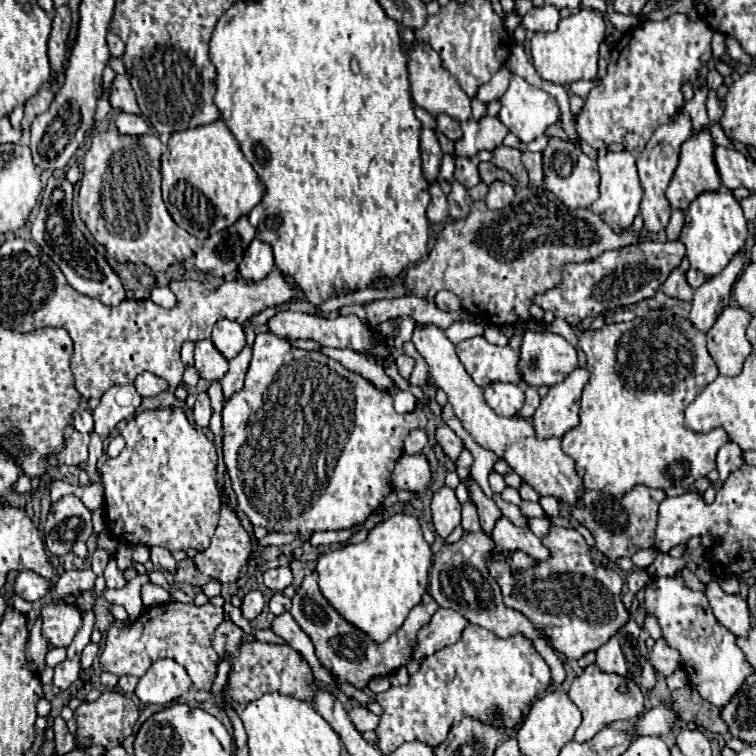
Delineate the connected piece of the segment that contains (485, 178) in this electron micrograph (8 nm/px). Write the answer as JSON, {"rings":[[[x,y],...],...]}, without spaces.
{"rings":[[[480,162],[480,178],[482,178],[482,182],[486,182],[486,184],[492,184],[494,180],[502,180],[502,182],[512,184],[512,186],[516,184],[516,180],[514,180],[506,170],[494,168],[492,162]]]}

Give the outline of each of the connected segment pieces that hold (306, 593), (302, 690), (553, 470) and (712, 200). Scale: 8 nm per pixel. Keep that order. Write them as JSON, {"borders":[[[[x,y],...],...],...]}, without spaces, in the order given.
{"borders":[[[[316,572],[308,574],[304,578],[302,586],[296,590],[296,596],[292,598],[290,614],[294,616],[294,620],[298,622],[298,626],[314,642],[318,660],[326,668],[330,668],[334,674],[338,674],[342,680],[354,684],[358,690],[366,688],[368,682],[374,676],[390,676],[398,668],[406,666],[412,660],[412,656],[414,656],[414,648],[416,648],[416,640],[418,640],[418,630],[424,628],[424,624],[428,624],[430,618],[434,616],[434,612],[426,612],[426,604],[420,604],[420,612],[410,612],[408,618],[406,618],[406,622],[404,622],[404,626],[398,632],[394,632],[386,642],[378,644],[366,632],[360,632],[360,628],[356,628],[354,624],[348,624],[328,604],[328,600],[324,600],[324,596],[322,596],[322,592],[318,588],[318,574]]],[[[224,620],[216,628],[214,650],[218,652],[220,658],[224,654],[232,656],[232,672],[228,676],[232,700],[242,704],[242,702],[258,700],[262,694],[282,690],[282,694],[286,696],[312,702],[312,690],[310,690],[310,682],[314,680],[312,670],[308,662],[298,652],[294,652],[290,646],[274,646],[274,644],[264,644],[264,642],[244,644],[244,632],[232,620]]],[[[424,324],[422,328],[416,328],[412,334],[412,342],[416,350],[426,360],[434,382],[438,388],[442,388],[448,396],[448,402],[454,408],[454,414],[460,418],[466,432],[474,438],[476,444],[480,444],[484,450],[494,452],[500,460],[506,460],[508,466],[526,482],[530,484],[538,494],[542,496],[554,496],[566,504],[578,504],[578,498],[582,494],[582,482],[576,476],[574,460],[566,456],[560,448],[560,438],[544,438],[540,440],[536,436],[536,430],[530,420],[522,416],[514,418],[502,418],[498,416],[484,400],[482,388],[474,384],[474,380],[464,370],[462,362],[458,360],[454,352],[454,344],[446,338],[444,330],[434,324]]],[[[728,188],[702,192],[684,210],[684,216],[686,222],[678,236],[678,242],[686,246],[686,258],[690,260],[690,266],[704,272],[706,276],[716,276],[732,260],[732,256],[744,248],[744,242],[748,238],[748,222],[744,218],[740,202]]]]}

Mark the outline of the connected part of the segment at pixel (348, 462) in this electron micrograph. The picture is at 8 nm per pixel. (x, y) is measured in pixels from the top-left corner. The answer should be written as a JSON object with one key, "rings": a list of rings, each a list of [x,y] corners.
{"rings":[[[260,332],[256,334],[254,342],[254,356],[246,374],[244,388],[232,396],[224,404],[222,410],[222,422],[224,422],[224,462],[226,470],[232,480],[232,488],[238,498],[238,510],[242,510],[252,526],[264,526],[270,532],[300,532],[300,534],[312,534],[320,530],[340,530],[340,528],[350,528],[358,522],[364,522],[372,510],[392,492],[390,486],[390,472],[394,470],[396,460],[402,456],[402,442],[408,436],[410,430],[414,428],[424,428],[426,426],[426,412],[424,410],[412,410],[408,414],[398,414],[392,406],[392,394],[378,390],[374,384],[370,384],[366,378],[360,374],[354,374],[346,368],[342,368],[340,362],[320,354],[320,352],[310,352],[310,350],[300,350],[294,348],[288,340],[278,338],[272,332]]]}

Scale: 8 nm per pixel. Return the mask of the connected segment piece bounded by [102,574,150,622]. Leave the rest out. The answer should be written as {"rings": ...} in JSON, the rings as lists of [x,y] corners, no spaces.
{"rings":[[[138,574],[134,579],[130,580],[123,589],[104,590],[102,596],[110,602],[110,604],[120,604],[124,606],[129,614],[128,619],[134,622],[138,615],[144,610],[140,590],[144,583],[149,582],[147,574]]]}

